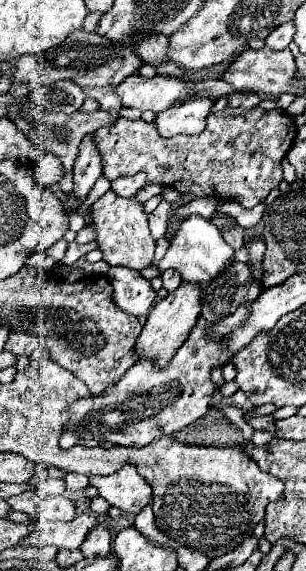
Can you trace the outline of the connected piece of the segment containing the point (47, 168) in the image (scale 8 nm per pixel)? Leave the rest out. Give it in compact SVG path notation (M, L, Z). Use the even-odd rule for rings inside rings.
M46 154L36 166L34 166L34 178L38 184L56 184L62 178L62 164L54 154Z

